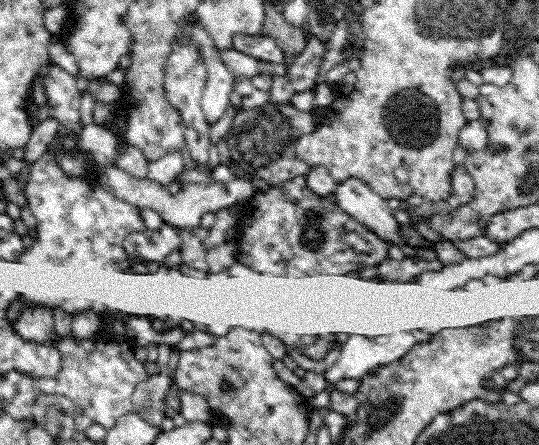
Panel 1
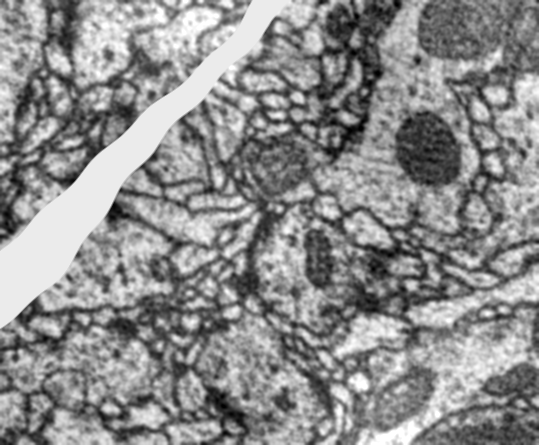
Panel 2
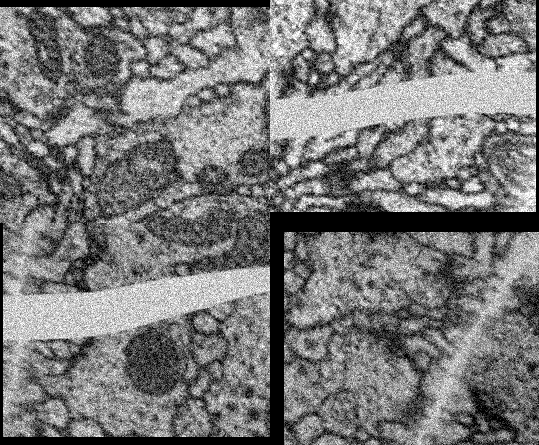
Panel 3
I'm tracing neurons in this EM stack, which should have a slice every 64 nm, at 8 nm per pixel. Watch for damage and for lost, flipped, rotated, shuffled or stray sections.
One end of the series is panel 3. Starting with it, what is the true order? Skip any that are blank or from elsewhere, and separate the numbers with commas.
3, 2, 1

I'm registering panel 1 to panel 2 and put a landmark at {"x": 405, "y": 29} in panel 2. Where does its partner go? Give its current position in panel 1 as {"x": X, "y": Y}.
{"x": 397, "y": 11}

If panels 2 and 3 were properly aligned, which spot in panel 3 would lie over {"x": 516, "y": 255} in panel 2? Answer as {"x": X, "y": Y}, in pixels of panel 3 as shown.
{"x": 234, "y": 30}

